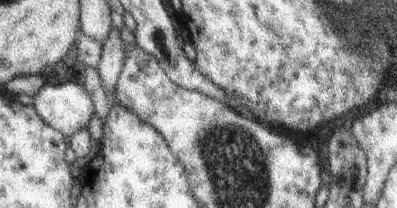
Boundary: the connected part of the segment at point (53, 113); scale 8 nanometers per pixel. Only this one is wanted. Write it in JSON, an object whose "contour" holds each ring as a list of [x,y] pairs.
{"contour":[[[79,83],[47,85],[37,95],[33,95],[32,106],[49,125],[54,126],[61,133],[68,134],[69,137],[75,136],[81,128],[88,127],[89,121],[95,113],[91,96],[85,90],[85,86],[83,87]]]}

